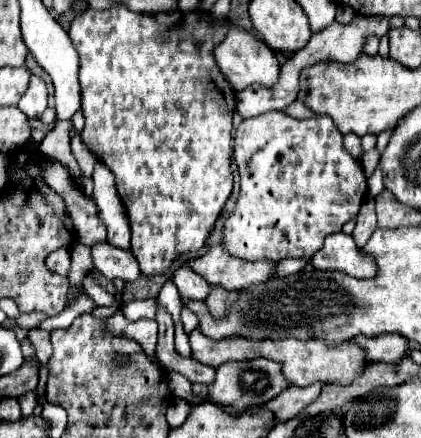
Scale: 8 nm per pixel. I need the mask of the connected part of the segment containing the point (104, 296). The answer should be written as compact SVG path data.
M88 271L83 279L82 286L86 294L93 299L97 306L111 306L114 303L119 307L124 305L122 300L118 300L116 295L105 292L105 290L93 279Z

